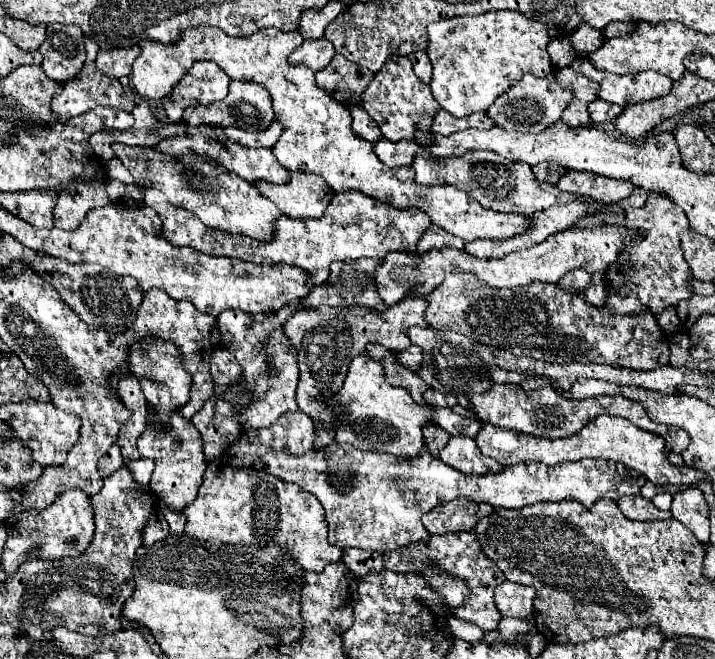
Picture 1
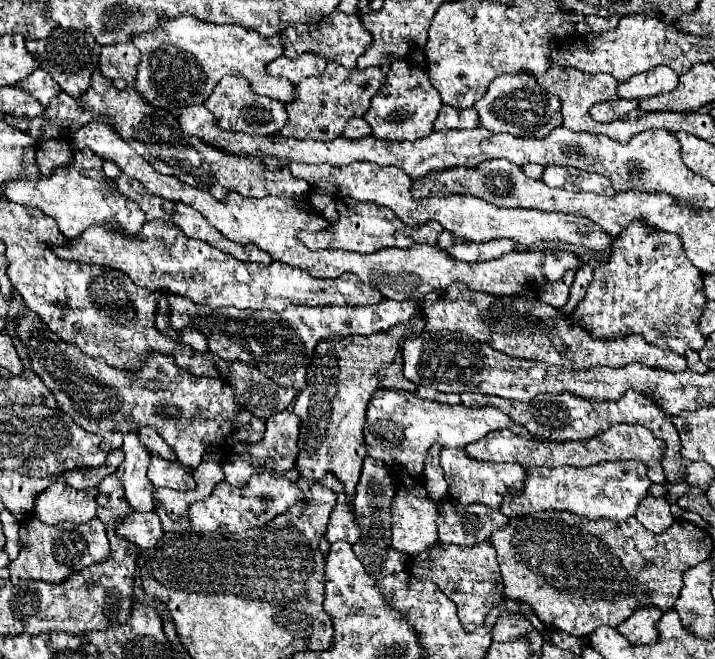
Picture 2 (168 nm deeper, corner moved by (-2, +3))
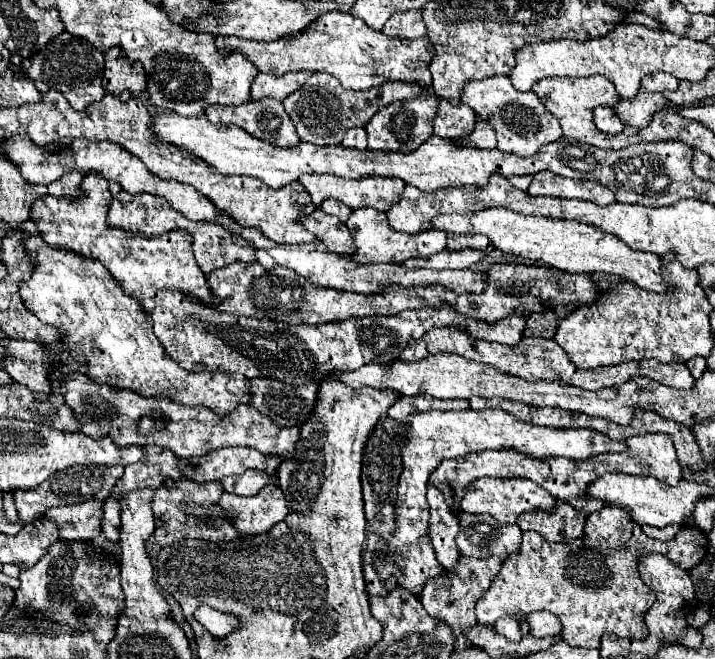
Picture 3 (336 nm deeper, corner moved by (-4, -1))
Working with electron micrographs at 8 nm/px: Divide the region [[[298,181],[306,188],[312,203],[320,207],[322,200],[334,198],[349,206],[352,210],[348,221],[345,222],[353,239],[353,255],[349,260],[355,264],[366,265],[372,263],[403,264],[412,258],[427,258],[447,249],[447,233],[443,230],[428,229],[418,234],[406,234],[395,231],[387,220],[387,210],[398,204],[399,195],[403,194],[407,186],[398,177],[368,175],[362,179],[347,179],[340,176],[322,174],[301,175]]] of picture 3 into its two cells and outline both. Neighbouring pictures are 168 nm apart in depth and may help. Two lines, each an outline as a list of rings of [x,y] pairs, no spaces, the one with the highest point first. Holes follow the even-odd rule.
[[[309,174],[301,175],[298,177],[298,181],[302,183],[302,187],[306,188],[312,203],[320,207],[322,200],[327,198],[334,198],[349,206],[351,210],[357,210],[357,208],[376,208],[376,210],[387,212],[394,204],[398,204],[399,195],[403,194],[404,187],[407,186],[402,179],[398,177],[386,177],[368,175],[362,177],[362,179],[347,179],[340,176],[322,174],[315,175]]]
[[[357,208],[352,210],[348,221],[345,222],[353,239],[353,255],[349,260],[355,264],[366,265],[372,263],[403,264],[412,258],[427,258],[447,249],[447,233],[443,230],[428,229],[418,234],[406,234],[395,231],[387,220],[387,212],[376,208]]]

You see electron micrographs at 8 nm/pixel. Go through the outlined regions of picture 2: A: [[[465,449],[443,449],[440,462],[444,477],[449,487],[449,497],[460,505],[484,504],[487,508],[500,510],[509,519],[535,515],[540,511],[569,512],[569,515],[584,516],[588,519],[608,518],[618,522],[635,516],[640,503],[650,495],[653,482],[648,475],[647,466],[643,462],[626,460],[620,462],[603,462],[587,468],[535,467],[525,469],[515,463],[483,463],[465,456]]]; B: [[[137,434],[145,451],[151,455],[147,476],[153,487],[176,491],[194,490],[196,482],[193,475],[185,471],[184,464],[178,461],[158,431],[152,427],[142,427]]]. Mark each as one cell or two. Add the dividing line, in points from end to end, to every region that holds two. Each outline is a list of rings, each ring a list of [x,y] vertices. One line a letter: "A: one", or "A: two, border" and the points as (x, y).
A: two, border (527, 469), (522, 491), (518, 494), (508, 494), (502, 500), (500, 509)
B: two, border (151, 455), (157, 454), (169, 461), (177, 461)

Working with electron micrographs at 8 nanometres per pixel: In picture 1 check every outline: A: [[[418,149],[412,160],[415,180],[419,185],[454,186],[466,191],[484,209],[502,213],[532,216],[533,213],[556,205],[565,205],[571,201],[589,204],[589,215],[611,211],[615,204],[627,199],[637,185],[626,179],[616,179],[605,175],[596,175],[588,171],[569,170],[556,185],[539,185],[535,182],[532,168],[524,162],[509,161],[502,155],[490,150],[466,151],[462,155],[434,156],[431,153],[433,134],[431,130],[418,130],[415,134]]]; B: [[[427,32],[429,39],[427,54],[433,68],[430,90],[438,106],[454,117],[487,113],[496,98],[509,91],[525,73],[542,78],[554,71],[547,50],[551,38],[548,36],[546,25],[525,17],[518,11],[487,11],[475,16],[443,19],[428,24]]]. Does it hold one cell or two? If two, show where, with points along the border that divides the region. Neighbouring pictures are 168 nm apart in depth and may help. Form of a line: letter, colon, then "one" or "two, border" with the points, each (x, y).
A: two, border (556, 185), (560, 190), (592, 198), (596, 202), (607, 205), (610, 208)
B: one

